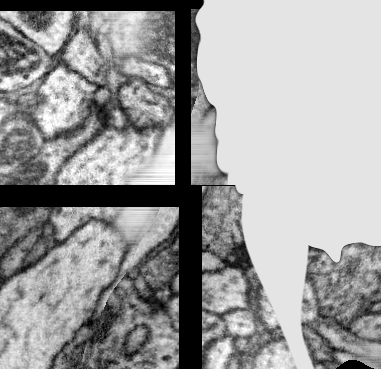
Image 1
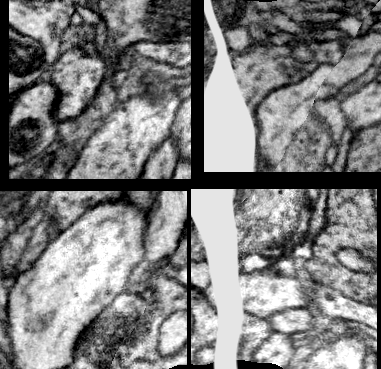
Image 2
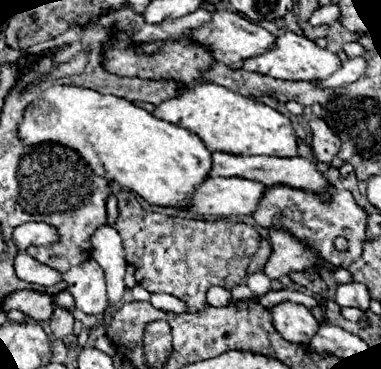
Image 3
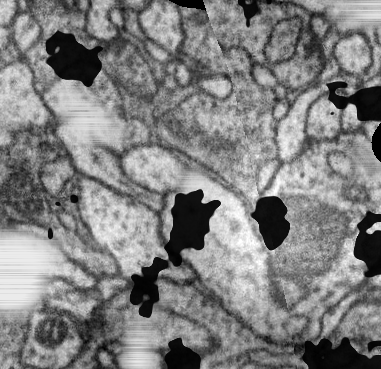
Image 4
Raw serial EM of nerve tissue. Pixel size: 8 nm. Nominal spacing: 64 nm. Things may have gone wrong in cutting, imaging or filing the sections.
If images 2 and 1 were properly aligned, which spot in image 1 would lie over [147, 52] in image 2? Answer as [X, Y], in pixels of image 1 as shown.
[138, 72]

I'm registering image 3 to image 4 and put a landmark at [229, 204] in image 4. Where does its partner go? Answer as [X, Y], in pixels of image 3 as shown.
[159, 197]

